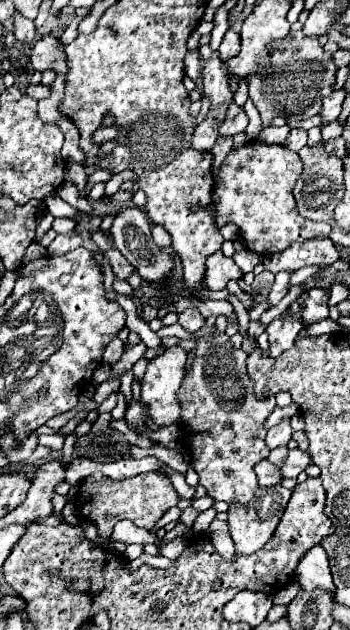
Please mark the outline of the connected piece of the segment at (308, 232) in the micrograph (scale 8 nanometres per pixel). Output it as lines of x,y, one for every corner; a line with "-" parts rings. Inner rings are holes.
247,141
239,149
231,149
221,169
217,171
217,217
215,225
221,229
227,223
239,227
247,249
267,255
287,249
291,243
303,243
315,237
327,239
331,225
307,221
299,215
293,187
301,175
301,159
285,145
267,145
261,141

